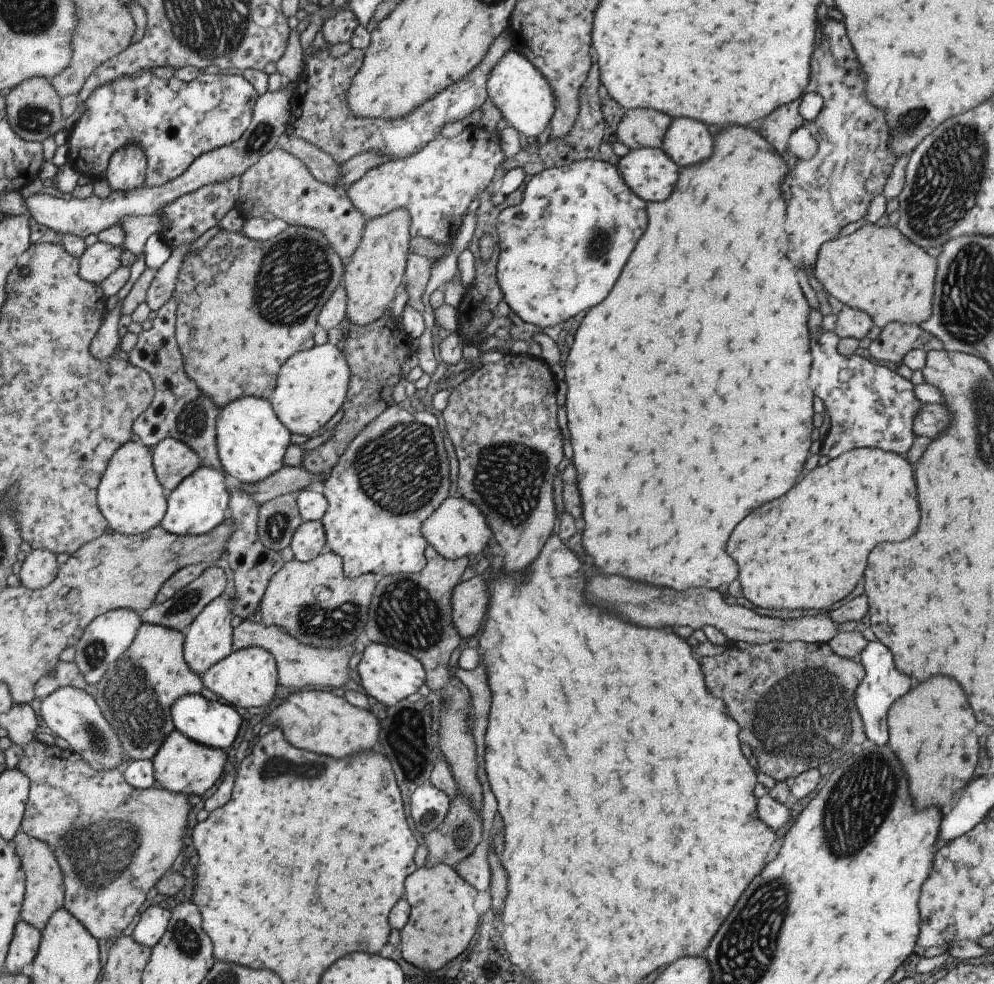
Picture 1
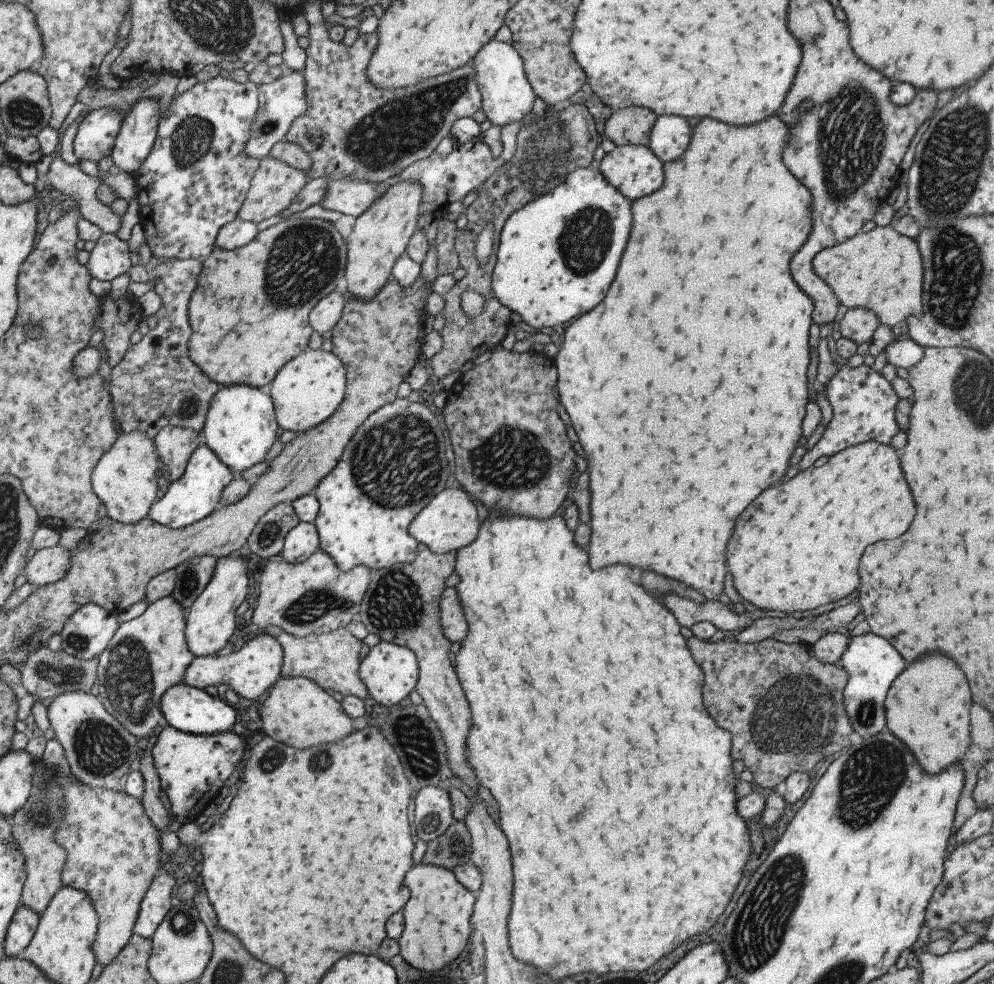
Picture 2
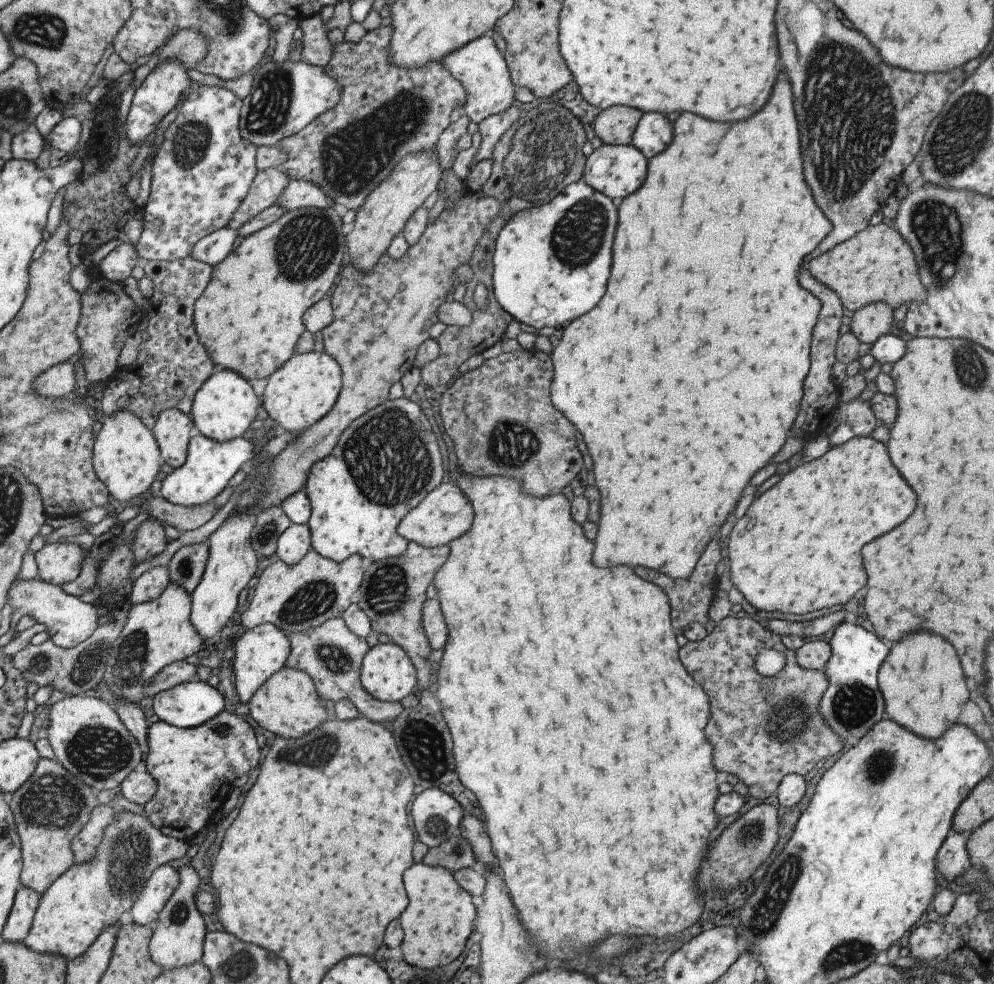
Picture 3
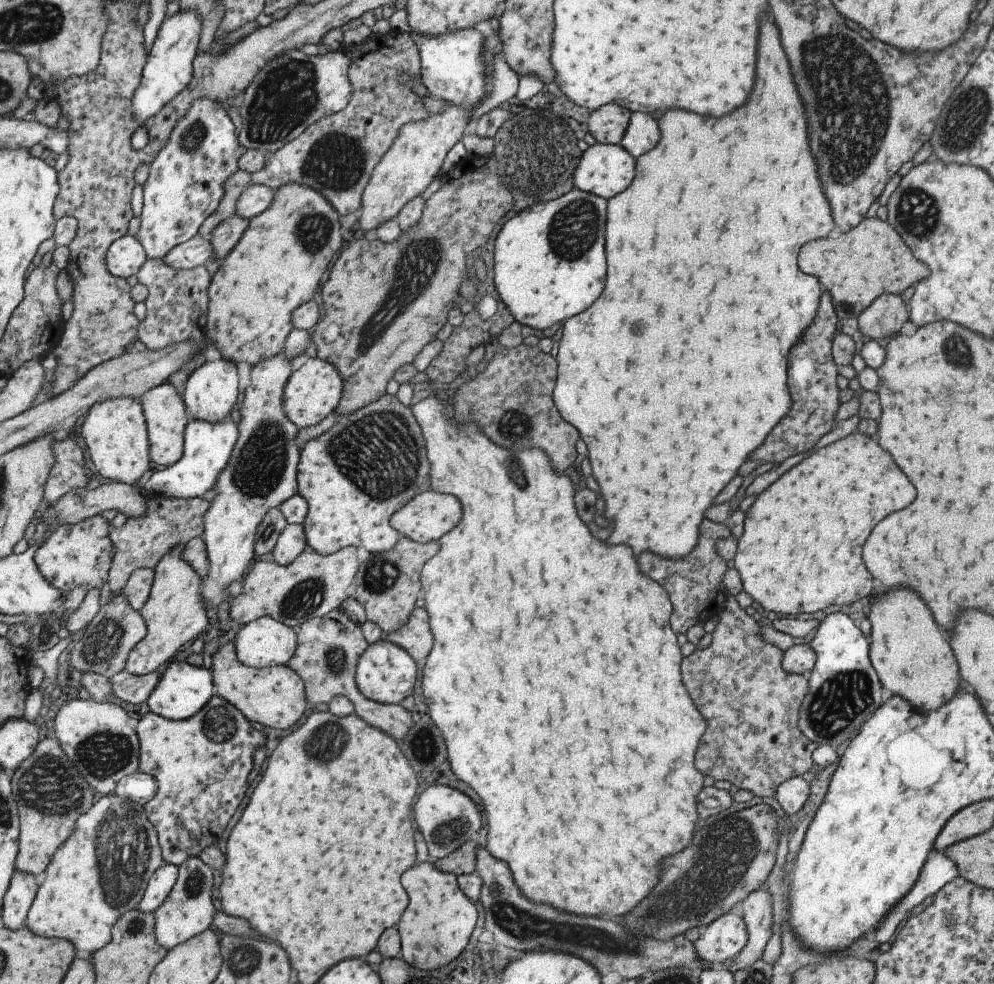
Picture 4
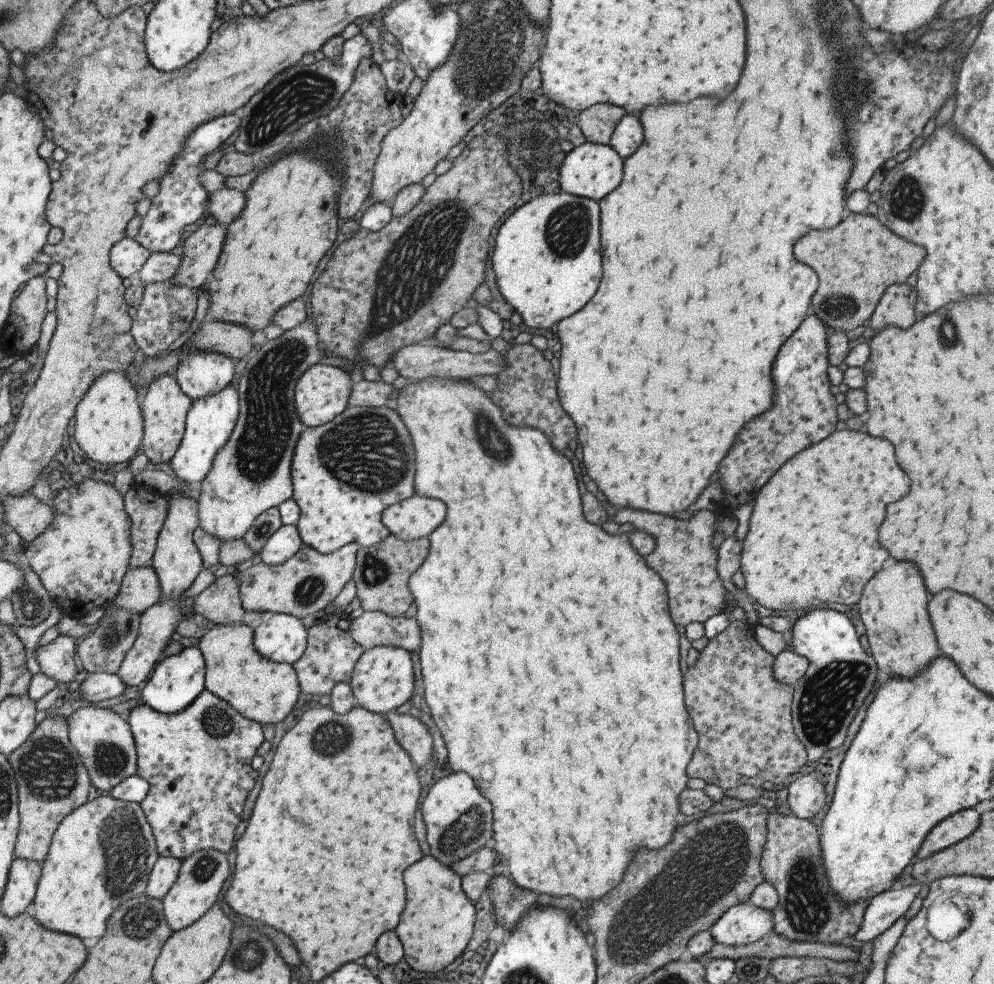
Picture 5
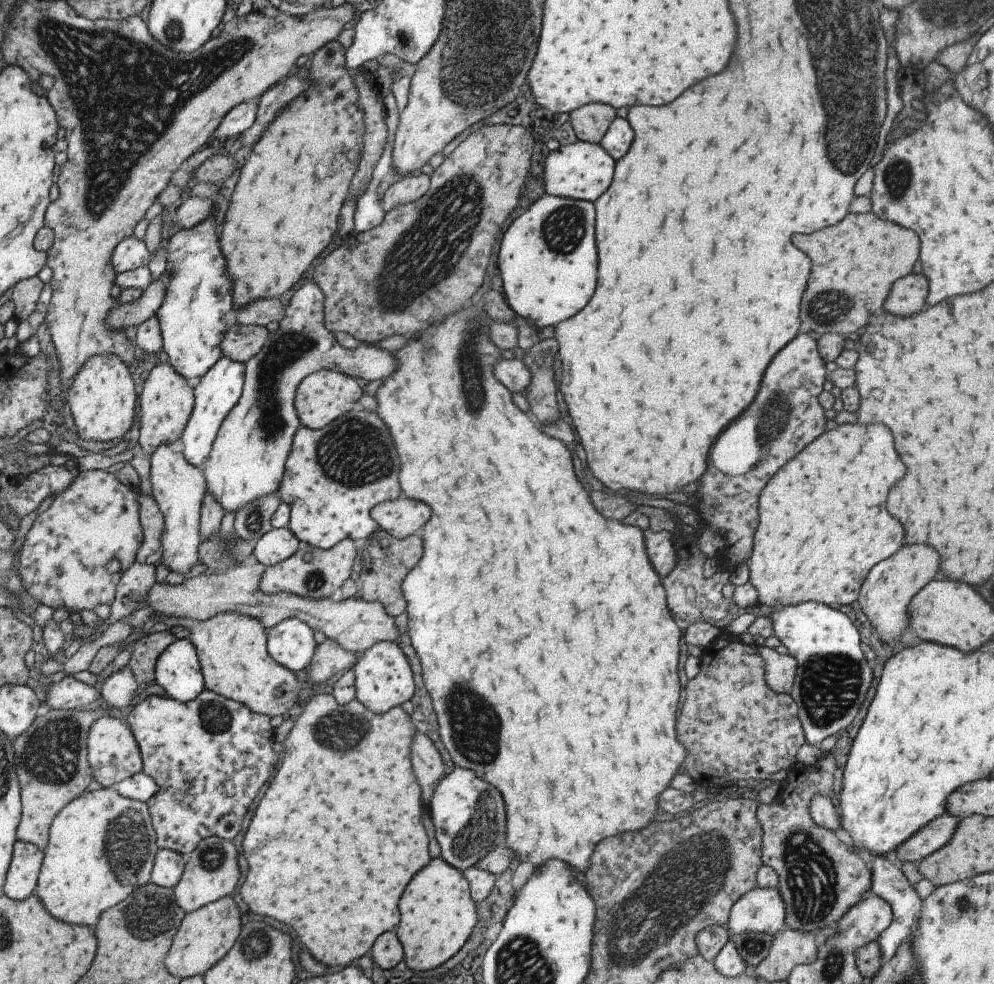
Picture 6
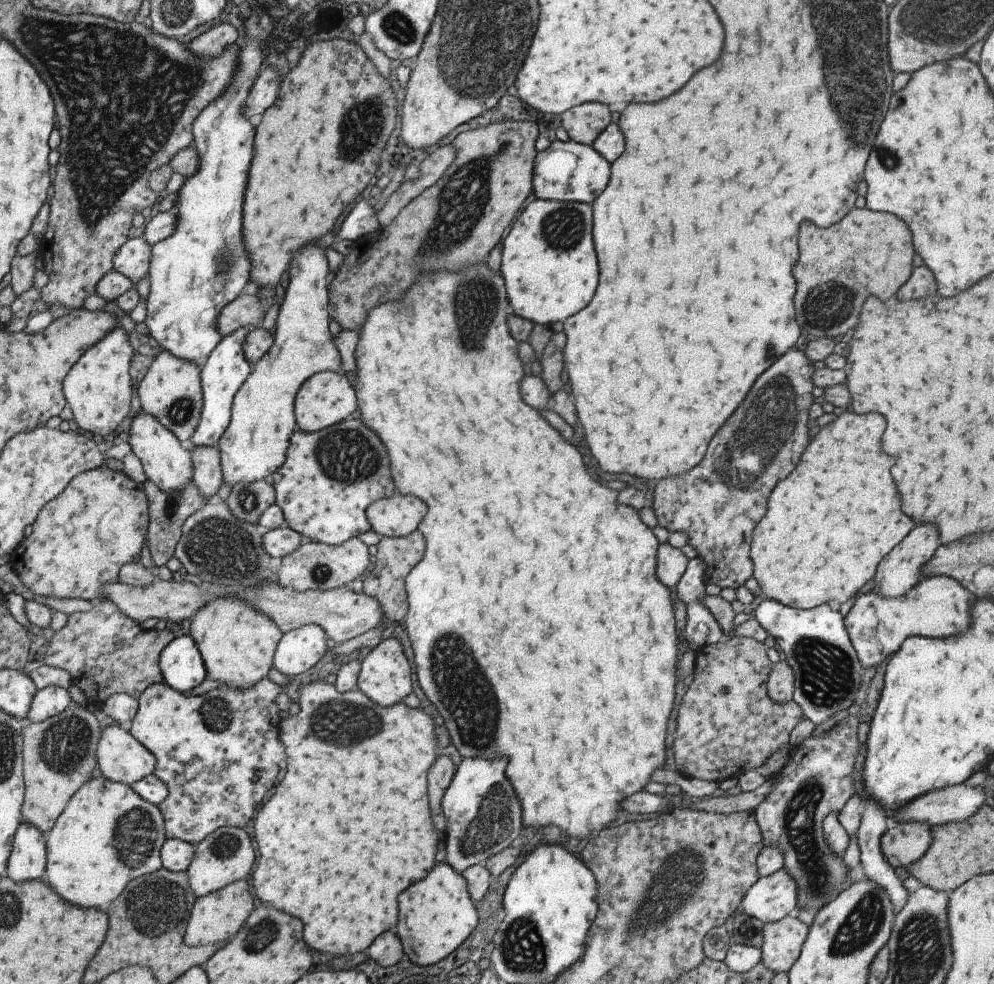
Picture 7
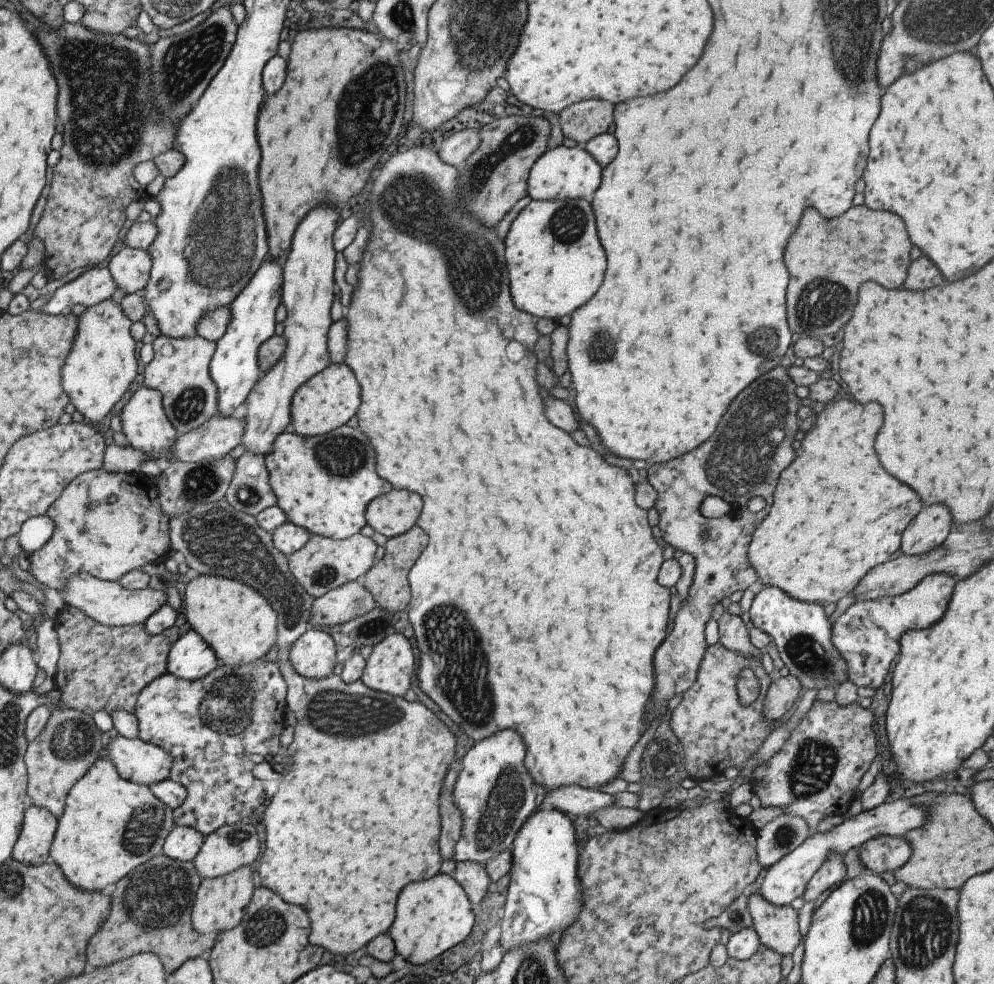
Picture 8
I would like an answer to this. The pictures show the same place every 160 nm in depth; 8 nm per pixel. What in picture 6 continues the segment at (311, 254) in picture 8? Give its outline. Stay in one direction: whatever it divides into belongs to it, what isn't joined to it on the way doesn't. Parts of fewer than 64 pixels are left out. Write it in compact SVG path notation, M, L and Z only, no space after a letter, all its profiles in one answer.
M305 281L288 300L277 330L269 333L260 351L244 362L241 394L228 415L221 421L208 452L205 470L202 471L206 490L215 497L224 512L234 514L237 509L248 505L253 499L277 490L293 435L301 426L294 409L294 394L304 376L321 369L329 369L353 378L373 381L381 380L389 376L389 372L393 372L394 360L389 356L389 352L383 352L365 342L351 349L341 347L335 341L334 334L325 328L323 317L324 294L316 284Z

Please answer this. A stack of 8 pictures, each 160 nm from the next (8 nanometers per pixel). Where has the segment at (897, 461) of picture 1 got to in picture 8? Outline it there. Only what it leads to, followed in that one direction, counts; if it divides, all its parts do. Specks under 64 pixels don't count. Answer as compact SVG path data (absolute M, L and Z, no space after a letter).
M837 398L833 402L829 402L827 406L823 406L823 410L817 414L813 428L803 436L793 462L779 474L775 492L773 492L773 504L769 507L767 516L753 531L750 543L747 545L746 558L749 564L755 569L756 575L761 579L763 585L774 586L780 588L785 594L794 599L816 604L833 604L837 600L843 598L845 594L849 594L857 581L870 569L888 561L891 554L900 548L901 533L905 530L909 520L921 510L921 500L919 496L905 484L897 482L895 478L891 478L879 464L875 450L873 450L873 438L875 432L881 426L881 406L877 402L869 402L869 404L857 404L853 400L847 398Z

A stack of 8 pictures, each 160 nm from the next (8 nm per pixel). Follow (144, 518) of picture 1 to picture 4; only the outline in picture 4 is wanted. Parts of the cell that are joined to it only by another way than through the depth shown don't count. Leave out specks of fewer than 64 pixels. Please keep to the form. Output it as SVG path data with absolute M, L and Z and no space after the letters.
M133 397L108 398L93 403L83 418L80 434L97 474L107 480L131 485L151 468L143 411Z

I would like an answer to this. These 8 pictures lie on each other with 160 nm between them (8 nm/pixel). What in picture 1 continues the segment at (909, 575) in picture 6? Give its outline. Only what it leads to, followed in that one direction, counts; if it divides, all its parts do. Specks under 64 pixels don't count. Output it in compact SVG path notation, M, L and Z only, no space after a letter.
M931 676L915 684L892 704L886 714L889 746L905 768L913 804L915 808L935 805L940 810L951 798L951 792L968 784L977 764L975 718L965 694L955 680Z

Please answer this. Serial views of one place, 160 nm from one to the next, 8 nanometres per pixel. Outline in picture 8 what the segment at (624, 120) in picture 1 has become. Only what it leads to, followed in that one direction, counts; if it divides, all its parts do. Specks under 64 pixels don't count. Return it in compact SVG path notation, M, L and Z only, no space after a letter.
M584 99L563 108L558 115L563 137L583 144L609 128L611 104L605 100Z

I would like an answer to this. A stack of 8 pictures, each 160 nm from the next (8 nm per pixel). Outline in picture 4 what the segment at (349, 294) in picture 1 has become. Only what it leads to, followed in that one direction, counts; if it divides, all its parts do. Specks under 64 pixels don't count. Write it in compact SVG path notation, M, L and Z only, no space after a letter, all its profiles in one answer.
M447 103L441 112L429 113L424 119L401 126L381 160L373 167L361 193L356 214L360 229L370 232L378 224L395 218L403 204L427 188L433 177L439 175L445 154L468 131L471 112L461 105Z

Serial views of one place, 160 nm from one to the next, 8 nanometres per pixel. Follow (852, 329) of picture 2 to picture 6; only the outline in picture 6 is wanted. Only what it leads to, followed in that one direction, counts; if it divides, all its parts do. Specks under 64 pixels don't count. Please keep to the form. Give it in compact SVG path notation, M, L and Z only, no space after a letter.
M909 274L901 280L897 280L883 304L883 310L905 316L915 314L923 308L927 296L927 280L923 274Z

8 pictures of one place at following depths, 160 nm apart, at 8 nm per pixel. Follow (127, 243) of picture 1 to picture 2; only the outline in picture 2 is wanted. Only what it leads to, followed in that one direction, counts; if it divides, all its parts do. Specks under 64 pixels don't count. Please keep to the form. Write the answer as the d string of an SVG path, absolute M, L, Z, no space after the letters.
M109 152L109 156L100 159L96 163L98 168L98 176L93 176L93 178L91 178L91 176L85 175L83 172L81 172L79 169L79 163L68 165L60 158L60 156L57 156L53 158L46 176L49 188L59 192L63 198L75 200L80 217L87 220L90 224L97 226L97 228L101 230L101 233L115 235L120 227L121 216L113 214L110 208L104 204L101 204L97 198L97 188L102 182L101 176L104 172L112 168L112 165Z

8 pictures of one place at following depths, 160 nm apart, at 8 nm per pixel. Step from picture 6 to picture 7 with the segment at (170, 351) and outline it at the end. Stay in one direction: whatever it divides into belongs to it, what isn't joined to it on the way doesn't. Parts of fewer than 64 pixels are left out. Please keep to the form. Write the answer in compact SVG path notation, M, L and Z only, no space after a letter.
M253 2L250 5L254 7L250 8L250 15L240 25L243 30L238 40L236 65L224 91L206 104L191 123L191 146L196 152L198 165L195 172L184 178L181 188L176 192L177 199L172 208L174 229L169 236L150 245L150 261L146 272L149 293L146 299L145 327L147 326L150 337L161 348L172 352L178 359L193 361L199 368L221 338L216 329L219 311L239 296L243 286L250 280L250 258L241 236L241 204L247 184L247 168L253 156L253 128L242 109L253 80L266 65L263 58L268 54L267 44L275 26L271 16L266 13L267 9L260 7L259 3L261 2Z

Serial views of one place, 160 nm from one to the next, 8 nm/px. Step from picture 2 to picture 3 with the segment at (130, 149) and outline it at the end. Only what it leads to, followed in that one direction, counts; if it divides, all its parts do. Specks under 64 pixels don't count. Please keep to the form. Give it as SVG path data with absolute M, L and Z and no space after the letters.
M169 58L159 62L145 76L145 80L141 82L139 88L135 90L129 111L125 112L125 140L133 146L133 144L143 144L145 138L153 132L157 124L174 106L180 102L185 95L185 90L189 87L191 80L185 73L184 66L181 66L179 60Z

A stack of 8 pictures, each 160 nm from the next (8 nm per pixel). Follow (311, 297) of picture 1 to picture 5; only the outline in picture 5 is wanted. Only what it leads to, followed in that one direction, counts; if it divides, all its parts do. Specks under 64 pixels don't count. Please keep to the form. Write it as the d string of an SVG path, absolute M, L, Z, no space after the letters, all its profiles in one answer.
M289 152L263 168L247 188L245 208L226 228L225 242L221 246L219 260L205 285L209 306L205 321L237 324L251 332L263 330L271 324L271 316L305 292L309 286L317 262L325 256L335 240L337 206L335 192L341 192L341 170L329 170L321 158L309 152Z

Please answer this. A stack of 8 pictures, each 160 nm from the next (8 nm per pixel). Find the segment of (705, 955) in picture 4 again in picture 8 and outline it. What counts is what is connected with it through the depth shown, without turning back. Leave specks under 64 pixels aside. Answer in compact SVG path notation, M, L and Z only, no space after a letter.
M908 799L895 800L889 803L883 802L872 809L861 811L852 818L843 819L827 832L815 831L791 852L768 866L758 891L767 902L775 906L789 905L791 900L802 895L809 879L830 855L843 857L850 848L855 848L855 846L881 835L901 837L908 830L917 828L921 823L924 823L927 811L928 806L911 806Z

